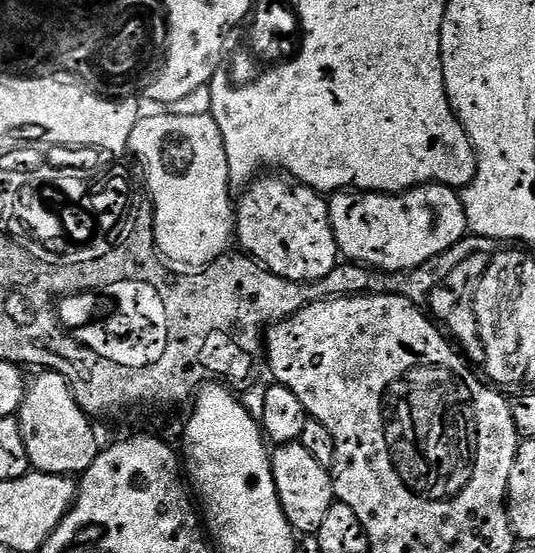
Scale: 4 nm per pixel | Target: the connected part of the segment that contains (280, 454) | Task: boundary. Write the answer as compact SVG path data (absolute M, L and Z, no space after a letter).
M301 442L280 444L272 452L273 476L275 489L279 493L279 505L283 505L283 513L293 526L298 536L316 536L319 525L327 518L327 509L335 502L333 494L333 476L330 468L319 465Z

